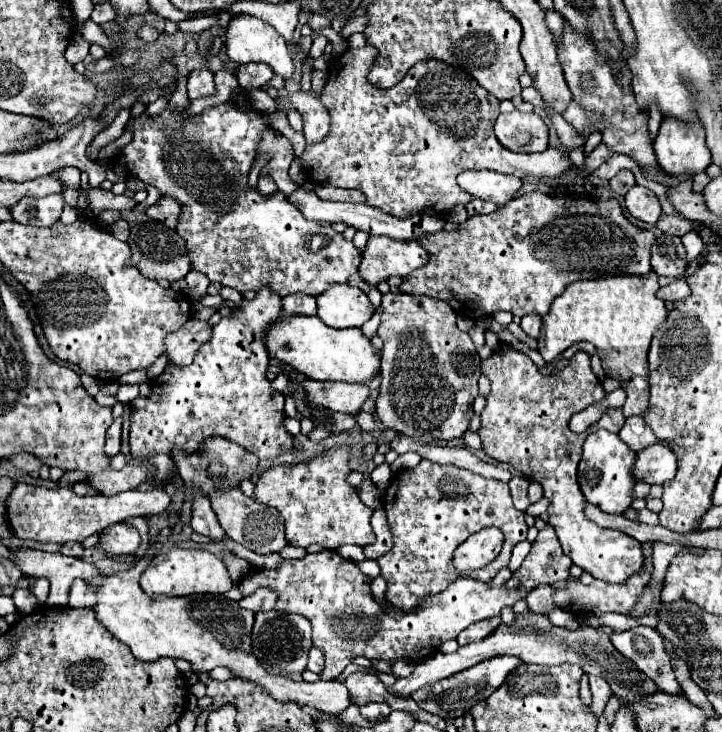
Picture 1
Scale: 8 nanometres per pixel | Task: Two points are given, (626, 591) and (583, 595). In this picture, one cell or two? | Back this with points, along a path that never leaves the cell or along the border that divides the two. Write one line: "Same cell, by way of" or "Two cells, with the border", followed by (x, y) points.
Same cell, by way of (604, 598)

